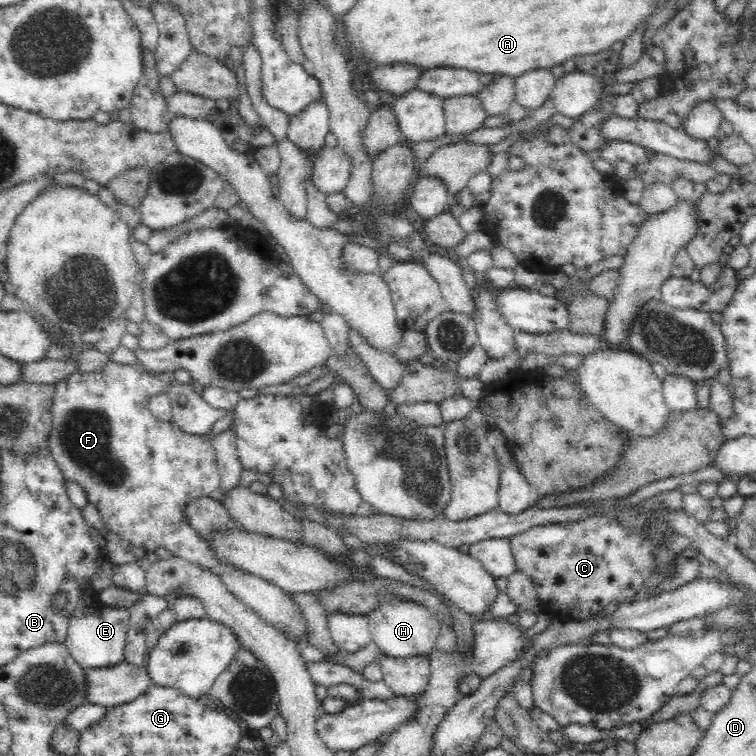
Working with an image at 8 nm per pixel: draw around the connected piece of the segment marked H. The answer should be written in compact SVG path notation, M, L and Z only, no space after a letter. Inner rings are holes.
M384 600L378 609L368 614L371 641L378 646L381 654L394 658L427 655L434 647L442 624L425 606L411 600Z

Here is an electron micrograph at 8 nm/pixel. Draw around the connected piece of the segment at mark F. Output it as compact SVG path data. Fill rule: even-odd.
M109 360L98 372L74 372L57 382L56 394L50 408L50 455L60 467L65 480L75 480L84 488L88 503L98 509L106 529L110 532L128 540L134 546L140 546L147 553L163 547L172 555L192 562L195 566L210 569L266 625L274 627L297 644L307 644L309 629L301 607L292 599L292 595L255 574L220 563L205 539L190 527L190 523L186 523L186 506L196 498L216 494L220 486L220 474L210 433L202 436L188 434L171 420L162 422L154 418L149 409L150 398L164 393L174 382L174 378L173 372L152 373L136 363L121 365Z

